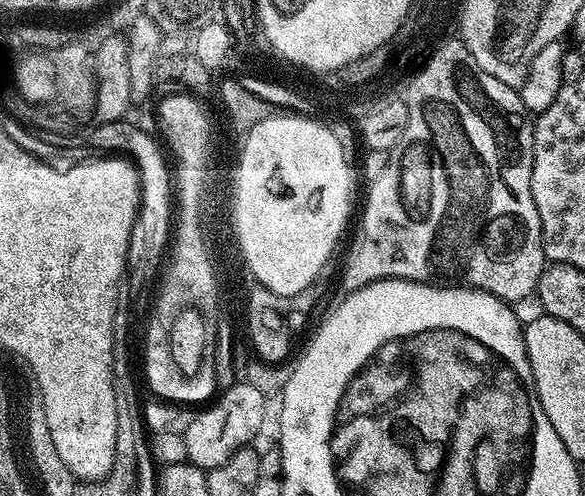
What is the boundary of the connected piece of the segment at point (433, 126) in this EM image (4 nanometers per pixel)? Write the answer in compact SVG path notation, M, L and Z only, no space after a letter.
M449 45L443 49L435 61L428 66L427 72L405 90L407 97L407 122L403 125L403 134L399 142L387 154L385 169L376 179L370 182L371 190L367 193L367 206L363 209L363 238L359 246L351 253L351 258L341 269L343 285L347 291L363 289L375 281L418 281L420 283L435 282L443 287L466 287L480 289L493 297L508 303L514 303L522 297L532 296L539 284L539 277L545 268L543 255L543 232L537 215L537 207L533 203L531 176L533 175L533 139L535 126L532 114L528 113L525 103L519 98L518 89L510 89L501 79L493 79L493 75L481 73L472 64L470 57L457 45Z

